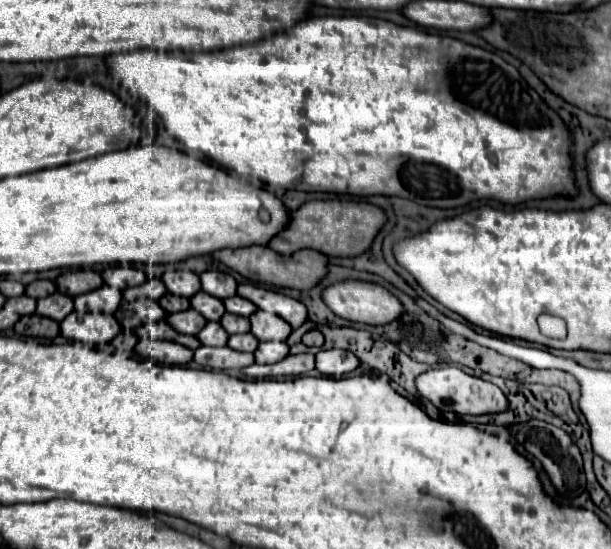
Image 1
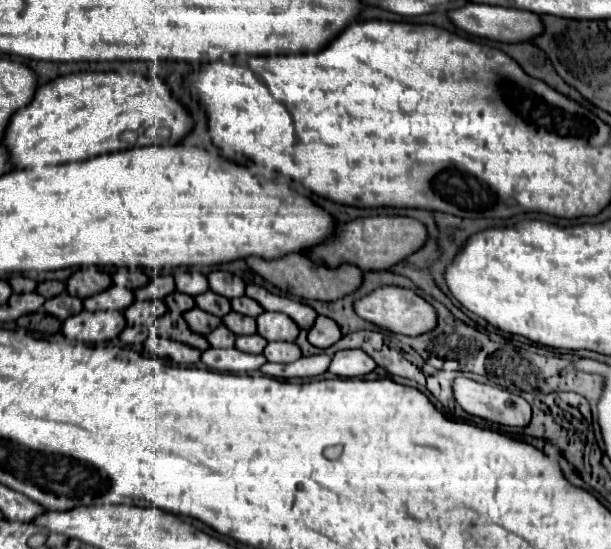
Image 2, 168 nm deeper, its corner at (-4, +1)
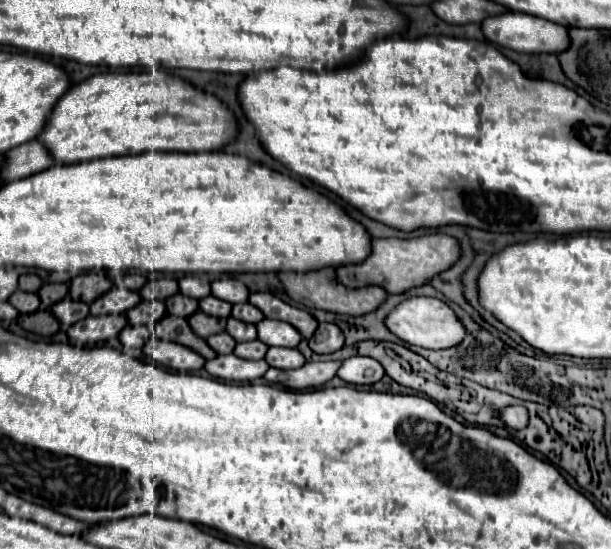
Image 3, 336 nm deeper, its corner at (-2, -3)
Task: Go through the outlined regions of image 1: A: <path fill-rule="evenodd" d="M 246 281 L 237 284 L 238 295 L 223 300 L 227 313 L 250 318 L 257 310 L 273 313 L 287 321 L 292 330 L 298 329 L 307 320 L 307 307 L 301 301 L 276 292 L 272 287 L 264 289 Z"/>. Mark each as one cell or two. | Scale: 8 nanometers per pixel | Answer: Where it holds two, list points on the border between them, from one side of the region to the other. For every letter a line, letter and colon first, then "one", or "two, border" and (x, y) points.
A: two, border (237, 295), (247, 298), (257, 309)

